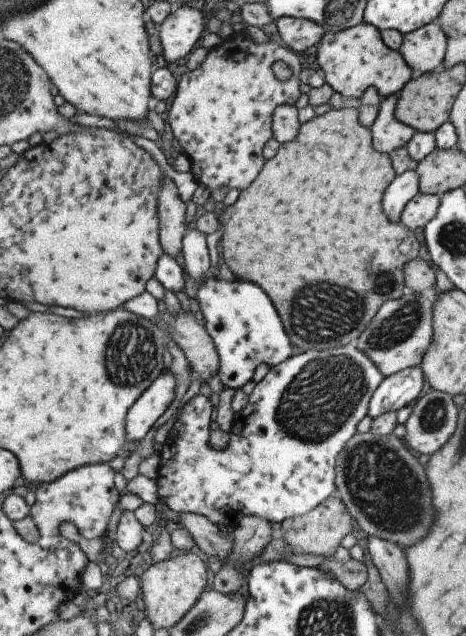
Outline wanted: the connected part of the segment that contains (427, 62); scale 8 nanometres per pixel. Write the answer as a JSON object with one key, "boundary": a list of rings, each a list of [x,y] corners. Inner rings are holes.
{"boundary":[[[435,21],[417,31],[405,34],[398,51],[412,69],[412,77],[418,78],[425,72],[437,71],[441,68],[445,45],[447,45],[445,35]]]}

